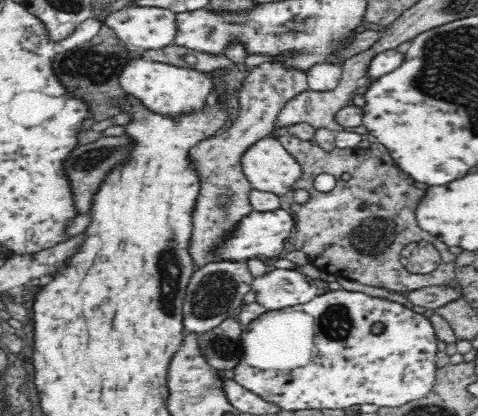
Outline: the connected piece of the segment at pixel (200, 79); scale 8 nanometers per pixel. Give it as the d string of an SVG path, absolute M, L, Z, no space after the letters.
M141 58L128 61L118 75L119 85L127 94L135 96L143 101L149 110L163 114L163 116L190 114L212 104L217 97L212 81L213 78L207 72Z

